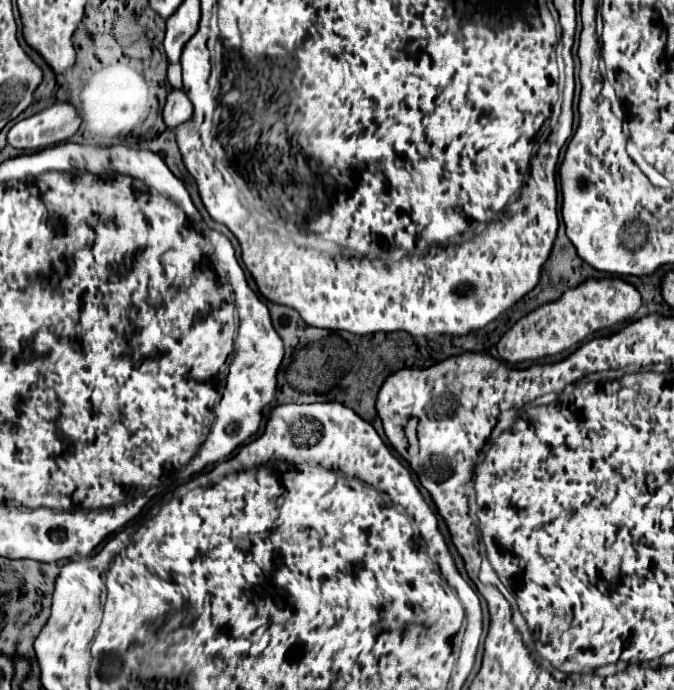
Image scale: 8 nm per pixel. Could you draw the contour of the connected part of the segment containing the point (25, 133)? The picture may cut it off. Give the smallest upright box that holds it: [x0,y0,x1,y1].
[9,103,81,149]

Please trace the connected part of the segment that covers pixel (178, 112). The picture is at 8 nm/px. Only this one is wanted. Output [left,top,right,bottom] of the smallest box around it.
[163,91,193,129]

